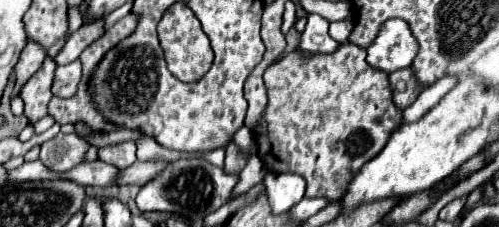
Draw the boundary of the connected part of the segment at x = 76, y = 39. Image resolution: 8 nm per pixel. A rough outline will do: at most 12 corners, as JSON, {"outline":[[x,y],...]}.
{"outline":[[103,19],[81,25],[55,57],[67,65],[103,35]]}

